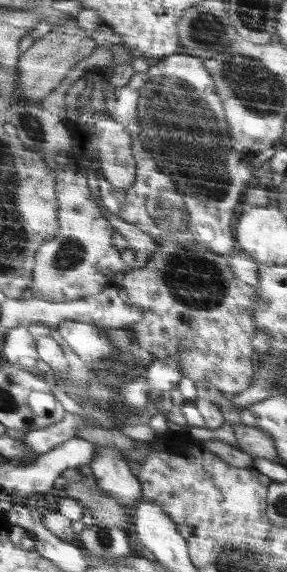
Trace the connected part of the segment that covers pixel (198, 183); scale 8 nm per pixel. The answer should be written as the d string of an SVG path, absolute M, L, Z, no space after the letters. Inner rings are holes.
M185 53L150 61L147 71L135 73L114 95L107 96L104 99L105 112L129 131L132 156L137 167L135 181L131 186L123 188L111 187L110 182L97 173L101 201L105 203L105 207L123 221L137 225L155 241L170 239L179 244L195 242L222 256L230 257L235 254L236 237L233 237L231 219L235 215L235 205L239 203L243 187L253 177L253 167L247 163L235 163L237 155L231 155L231 135L221 102L205 61ZM149 195L158 195L159 209L155 209L155 213L147 209Z

